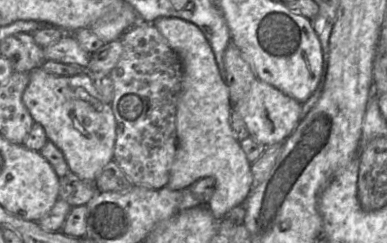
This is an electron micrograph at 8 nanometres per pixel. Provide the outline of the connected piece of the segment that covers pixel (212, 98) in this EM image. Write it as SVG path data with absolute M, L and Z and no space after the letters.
M160 17L150 24L154 24L183 65L176 113L177 149L166 187L181 191L203 177L214 177L216 190L207 205L212 215L222 220L232 208L245 203L254 186L252 164L232 130L228 85L220 76L209 42L196 25L172 17Z

